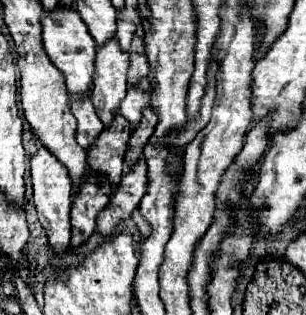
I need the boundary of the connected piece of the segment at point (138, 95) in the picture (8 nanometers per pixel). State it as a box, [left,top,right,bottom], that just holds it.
[119,79,151,129]

